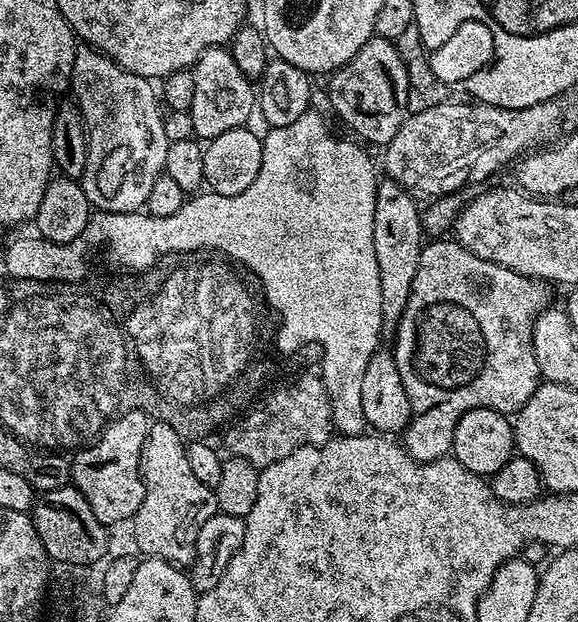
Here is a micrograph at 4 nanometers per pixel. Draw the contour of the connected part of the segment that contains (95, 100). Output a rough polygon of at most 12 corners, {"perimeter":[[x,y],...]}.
{"perimeter":[[76,49],[96,211],[142,211],[168,144],[156,87]]}

